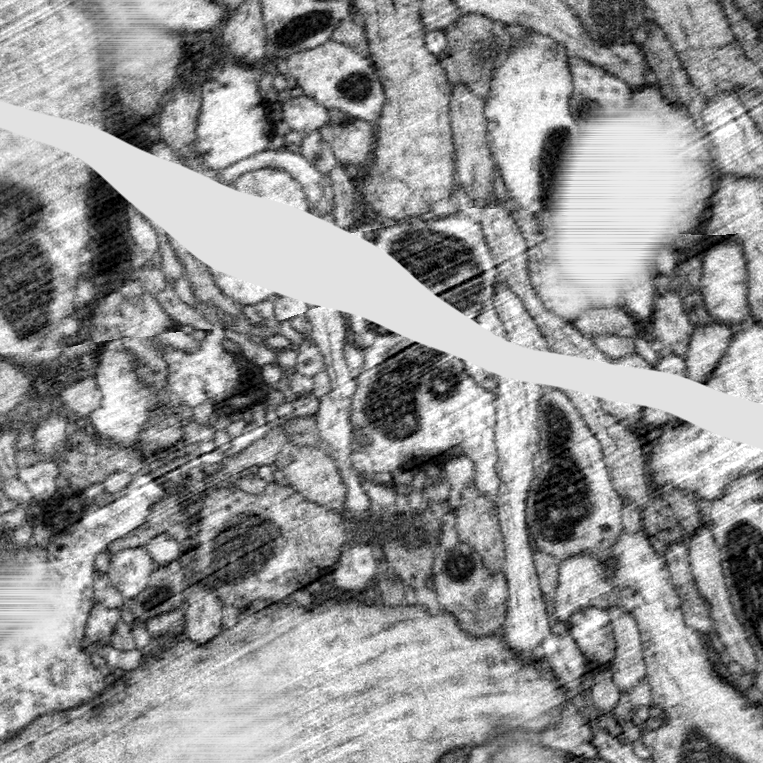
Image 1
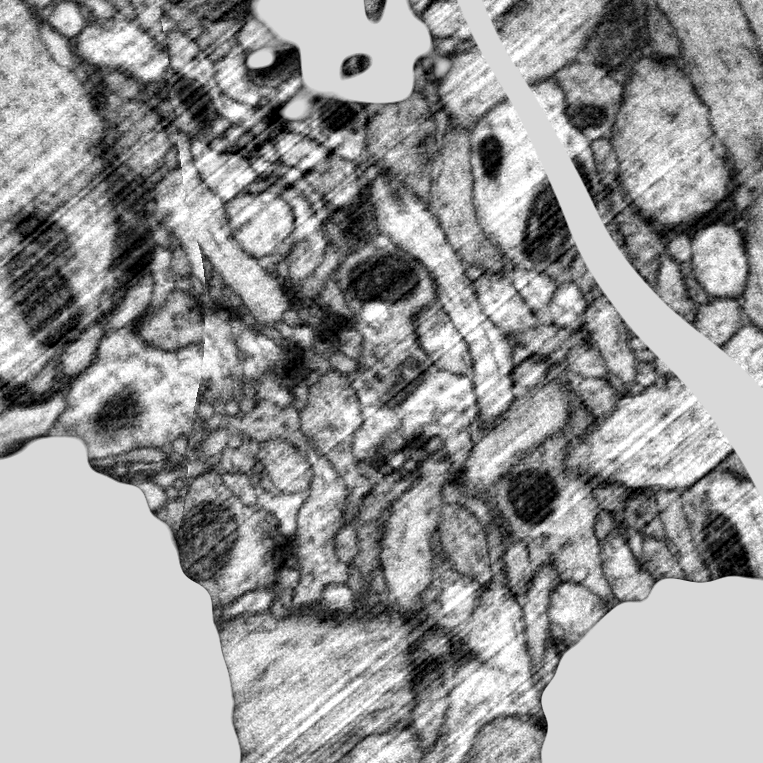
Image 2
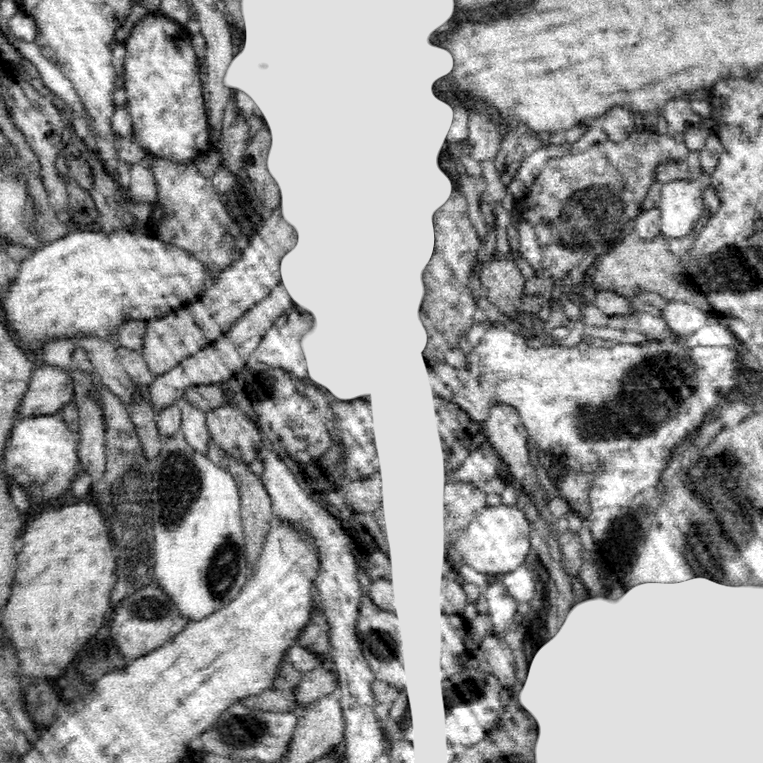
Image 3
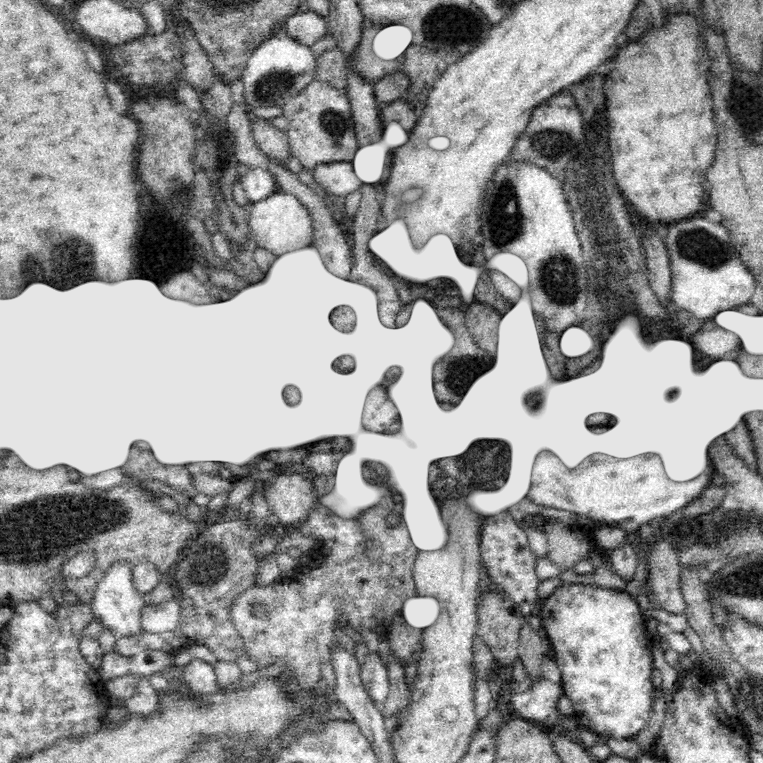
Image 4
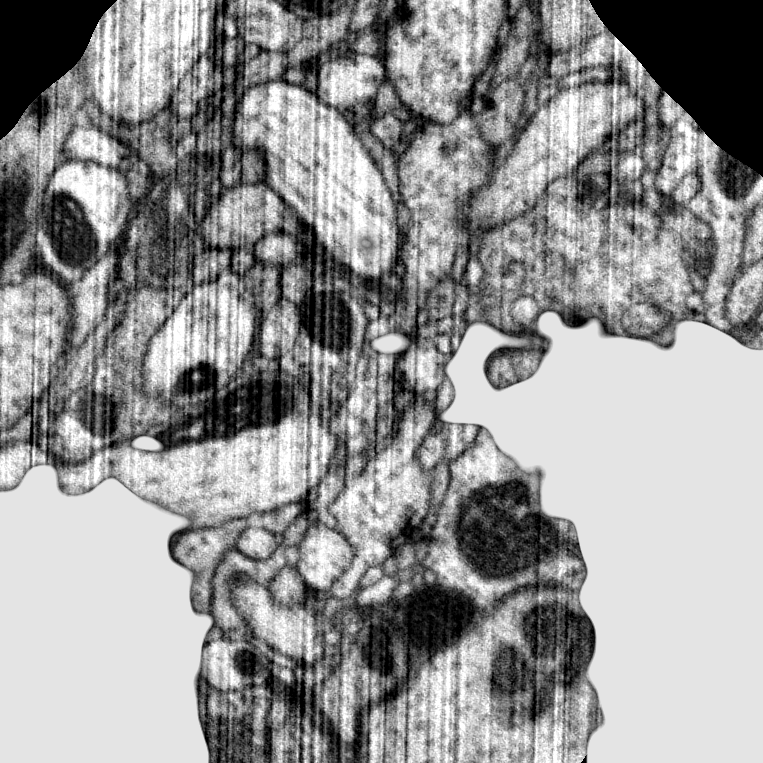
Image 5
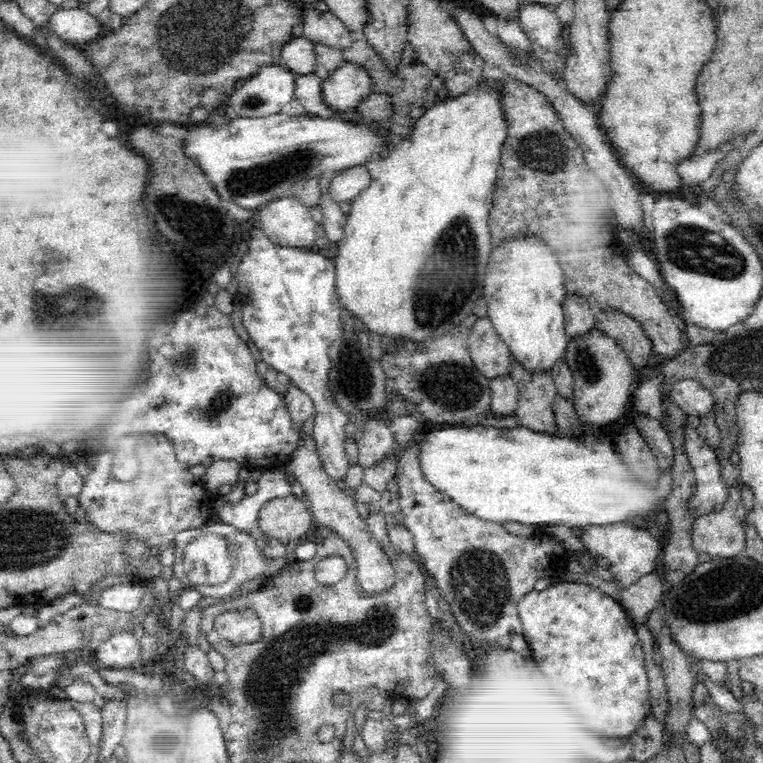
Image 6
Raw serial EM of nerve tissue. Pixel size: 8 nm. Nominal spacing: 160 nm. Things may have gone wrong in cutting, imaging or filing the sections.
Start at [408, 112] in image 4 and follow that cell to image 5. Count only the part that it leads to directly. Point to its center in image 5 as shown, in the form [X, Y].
[197, 552]

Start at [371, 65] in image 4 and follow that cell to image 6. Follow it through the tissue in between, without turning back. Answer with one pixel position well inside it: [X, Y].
[350, 83]

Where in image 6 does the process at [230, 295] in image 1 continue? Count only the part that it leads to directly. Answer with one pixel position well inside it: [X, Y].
[288, 223]

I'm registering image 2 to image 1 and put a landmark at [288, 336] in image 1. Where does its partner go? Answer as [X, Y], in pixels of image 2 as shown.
[271, 296]

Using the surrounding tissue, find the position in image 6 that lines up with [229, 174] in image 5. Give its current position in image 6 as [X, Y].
[638, 406]

